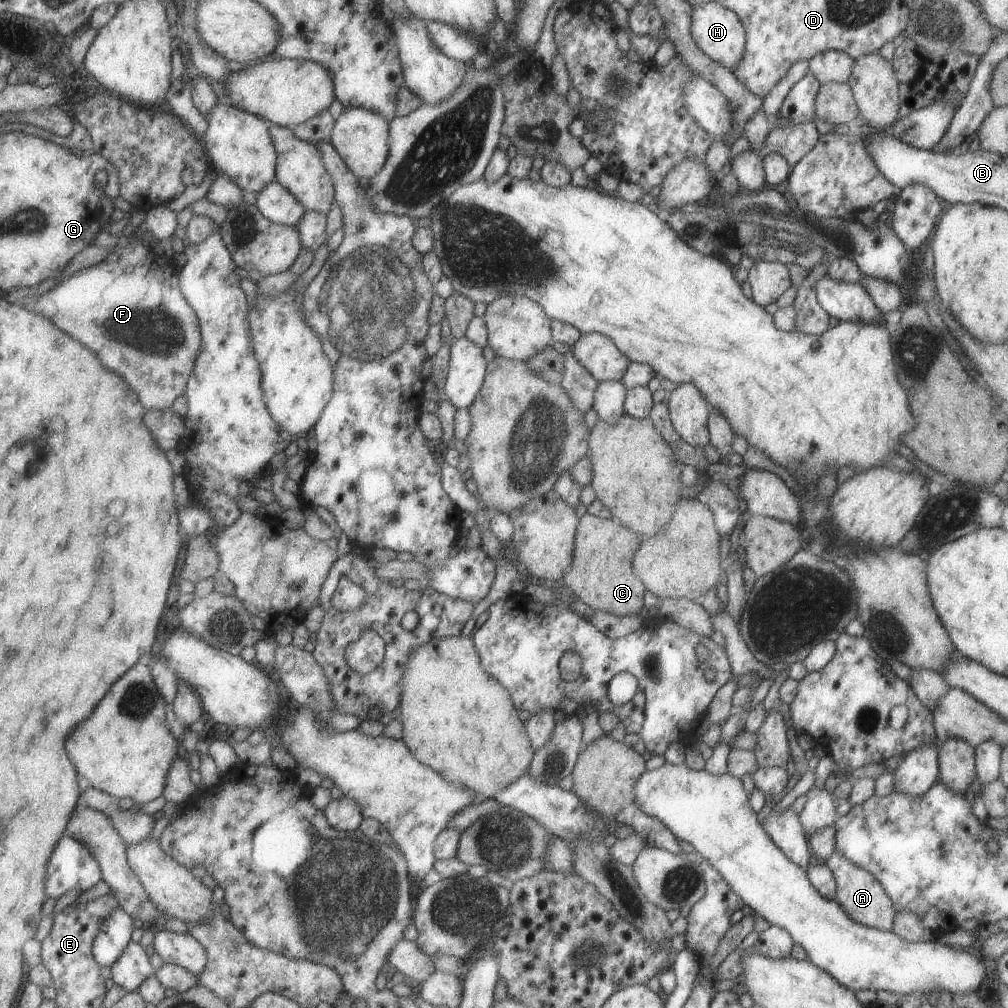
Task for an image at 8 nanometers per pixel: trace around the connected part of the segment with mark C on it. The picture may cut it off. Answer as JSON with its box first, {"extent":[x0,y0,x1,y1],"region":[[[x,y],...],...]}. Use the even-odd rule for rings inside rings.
{"extent":[562,513,647,616],"region":[[[585,513],[576,536],[573,568],[565,574],[562,584],[569,586],[572,595],[587,604],[589,609],[615,616],[637,614],[643,606],[643,594],[647,589],[632,568],[633,554],[641,540],[643,536],[617,526],[613,520],[601,520]]]}

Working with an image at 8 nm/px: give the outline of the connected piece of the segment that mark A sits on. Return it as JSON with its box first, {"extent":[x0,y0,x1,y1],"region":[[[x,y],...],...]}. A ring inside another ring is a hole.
{"extent":[823,850,895,931],"region":[[[833,850],[833,854],[827,860],[824,860],[823,863],[832,872],[836,884],[835,899],[847,913],[847,916],[851,920],[867,926],[867,928],[891,931],[895,910],[891,899],[887,896],[881,884],[869,872],[861,870],[859,866],[849,862],[845,856],[841,856],[837,850]]]}

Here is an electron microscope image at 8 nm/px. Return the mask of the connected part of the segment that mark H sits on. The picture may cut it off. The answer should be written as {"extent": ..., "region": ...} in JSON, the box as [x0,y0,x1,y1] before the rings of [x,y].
{"extent":[691,1,745,72],"region":[[[708,1],[701,6],[692,6],[691,9],[691,38],[697,48],[711,60],[725,66],[729,72],[735,70],[737,62],[745,52],[745,32],[737,15],[728,8],[719,6],[717,2]]]}

